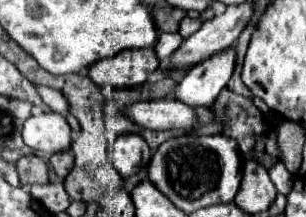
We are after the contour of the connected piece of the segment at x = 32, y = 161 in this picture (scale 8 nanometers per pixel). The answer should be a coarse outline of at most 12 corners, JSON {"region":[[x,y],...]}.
{"region":[[36,155],[16,163],[26,187],[48,181],[48,167]]}

